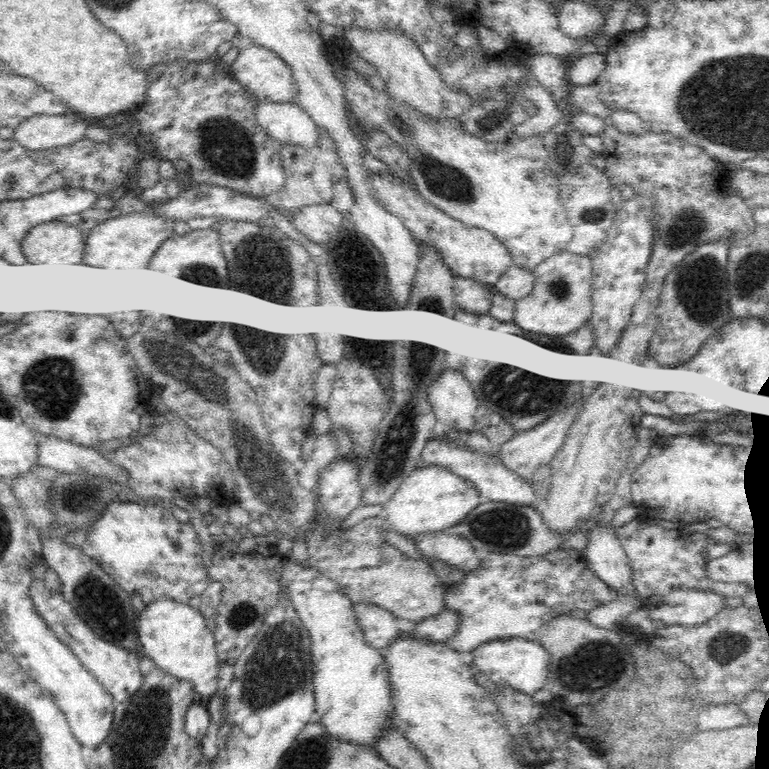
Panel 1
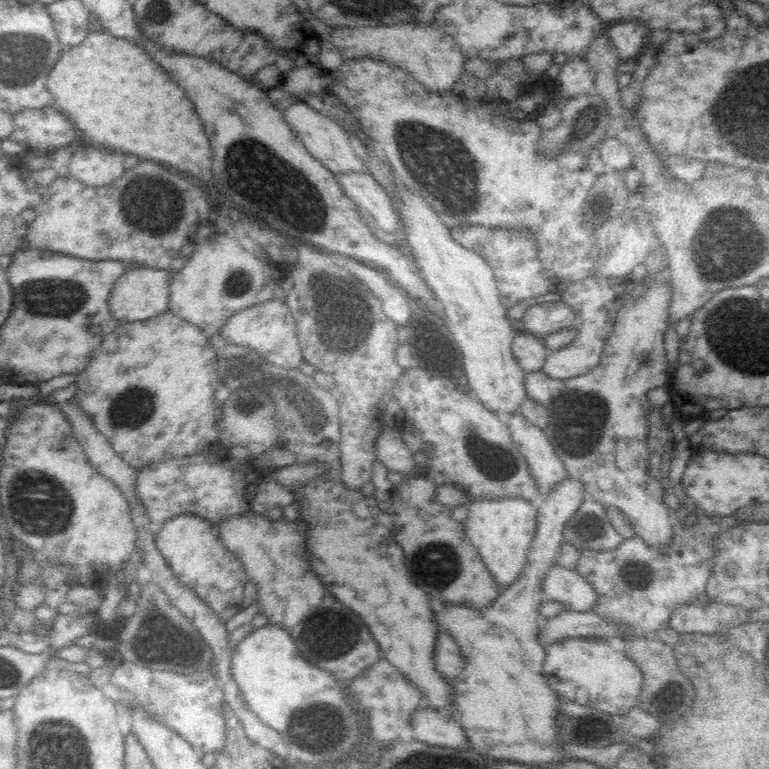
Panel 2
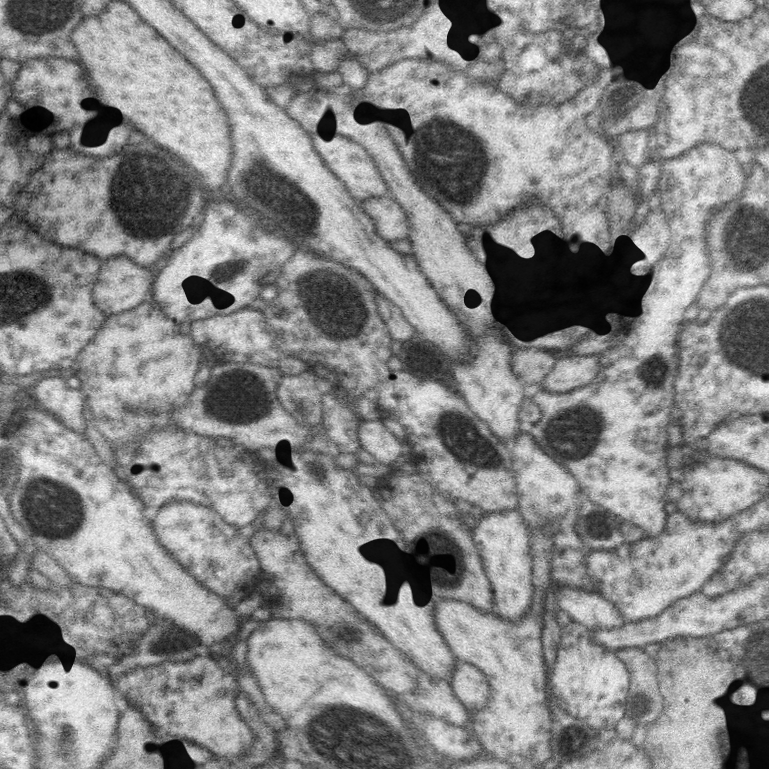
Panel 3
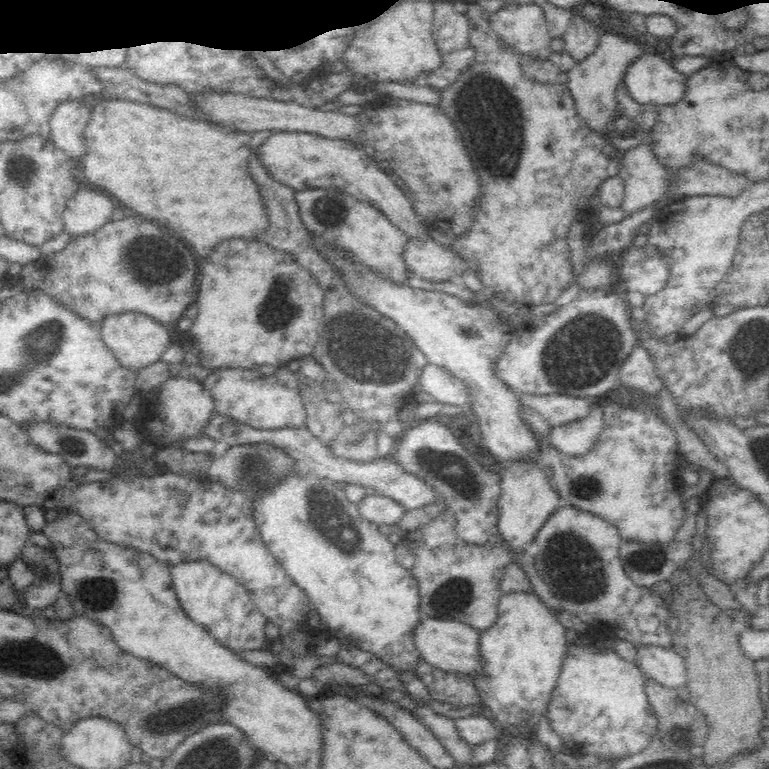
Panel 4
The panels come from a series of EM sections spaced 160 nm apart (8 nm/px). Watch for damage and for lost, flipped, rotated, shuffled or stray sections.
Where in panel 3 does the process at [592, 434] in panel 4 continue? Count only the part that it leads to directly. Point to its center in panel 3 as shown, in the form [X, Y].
[573, 372]

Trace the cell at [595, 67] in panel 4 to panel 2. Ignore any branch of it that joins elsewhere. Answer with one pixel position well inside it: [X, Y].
[576, 78]

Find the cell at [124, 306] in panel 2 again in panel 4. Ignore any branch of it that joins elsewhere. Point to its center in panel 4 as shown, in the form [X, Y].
[136, 342]

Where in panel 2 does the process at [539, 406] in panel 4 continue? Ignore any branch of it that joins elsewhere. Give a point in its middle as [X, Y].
[530, 351]

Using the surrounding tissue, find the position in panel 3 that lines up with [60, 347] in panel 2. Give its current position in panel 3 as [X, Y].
[40, 345]

